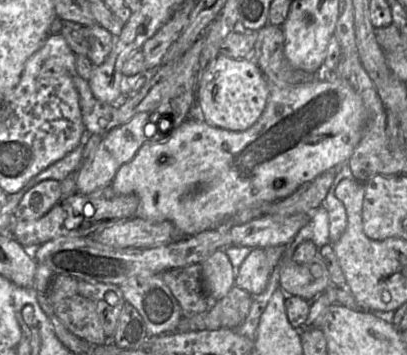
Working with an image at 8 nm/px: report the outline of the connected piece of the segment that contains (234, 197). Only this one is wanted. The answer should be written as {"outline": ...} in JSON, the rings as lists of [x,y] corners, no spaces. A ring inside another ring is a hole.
{"outline":[[[331,71],[322,72],[323,78],[296,87],[280,87],[268,81],[268,98],[266,106],[259,119],[247,130],[226,130],[212,126],[205,120],[190,118],[183,122],[181,126],[176,127],[167,138],[143,143],[139,147],[134,158],[118,169],[110,184],[111,188],[116,194],[135,195],[138,197],[139,204],[135,218],[141,218],[151,222],[169,221],[183,237],[190,237],[207,230],[217,229],[229,218],[252,205],[258,203],[272,203],[292,195],[302,185],[313,180],[320,173],[328,169],[340,167],[345,162],[348,162],[362,137],[365,110],[361,97],[353,89],[347,79],[336,75],[327,75],[327,72]]]}

